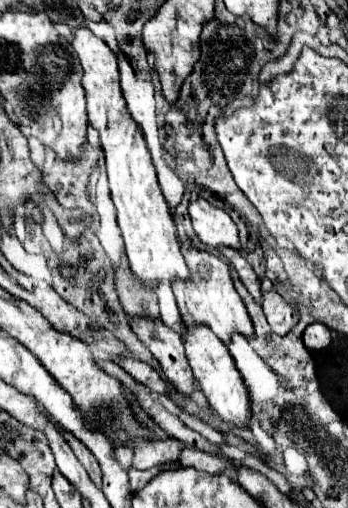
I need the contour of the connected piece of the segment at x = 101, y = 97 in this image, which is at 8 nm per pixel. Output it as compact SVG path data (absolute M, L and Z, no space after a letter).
M84 27L74 29L72 47L84 67L82 81L88 99L88 117L90 125L100 133L100 143L106 157L110 193L118 215L118 227L124 237L130 269L134 275L138 275L138 279L142 279L150 287L156 287L164 279L166 281L172 281L174 277L186 279L188 267L180 253L174 219L158 185L158 177L154 171L150 151L146 147L146 139L136 121L132 119L120 89L118 59L102 39L98 39L90 29Z

